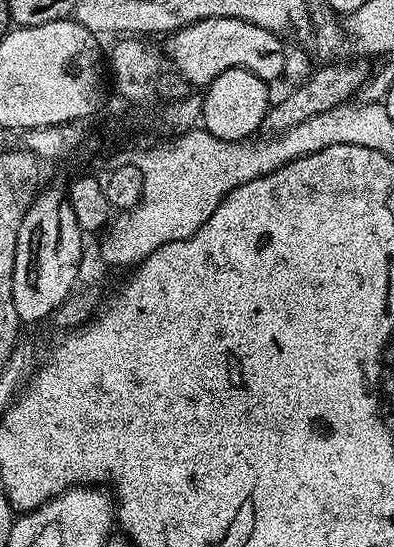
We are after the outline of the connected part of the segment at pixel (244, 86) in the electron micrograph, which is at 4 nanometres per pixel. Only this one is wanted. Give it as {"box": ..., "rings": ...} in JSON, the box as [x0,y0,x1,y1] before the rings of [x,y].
{"box":[200,69,271,143],"rings":[[[227,69],[227,73],[219,73],[219,77],[215,77],[215,81],[211,81],[203,91],[200,122],[204,130],[223,141],[236,143],[240,139],[256,136],[262,130],[265,115],[271,106],[269,87],[266,80],[247,69]]]}

